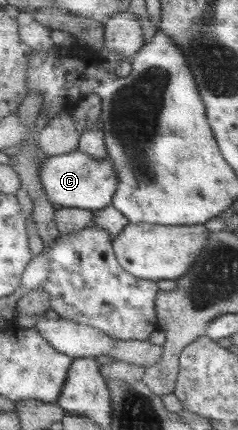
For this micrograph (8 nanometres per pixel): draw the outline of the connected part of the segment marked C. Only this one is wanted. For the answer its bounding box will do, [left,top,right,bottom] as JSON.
[41,148,120,212]

